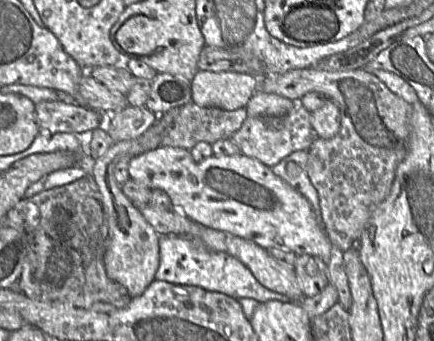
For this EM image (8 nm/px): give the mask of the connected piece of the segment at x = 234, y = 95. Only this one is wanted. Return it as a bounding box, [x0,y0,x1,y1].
[191,71,259,111]

